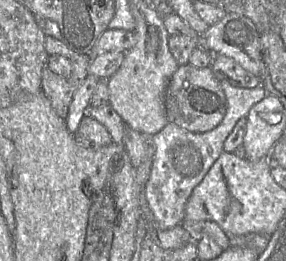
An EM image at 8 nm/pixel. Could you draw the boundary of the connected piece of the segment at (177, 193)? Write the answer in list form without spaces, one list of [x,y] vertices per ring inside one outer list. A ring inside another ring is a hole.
[[[222,80],[227,110],[221,123],[204,133],[192,133],[174,123],[169,123],[154,134],[155,154],[148,182],[144,186],[144,197],[153,214],[153,223],[162,230],[181,225],[185,217],[187,201],[193,189],[203,180],[211,166],[223,151],[226,138],[241,118],[246,118],[251,107],[268,94],[262,85],[248,89],[233,86]]]

